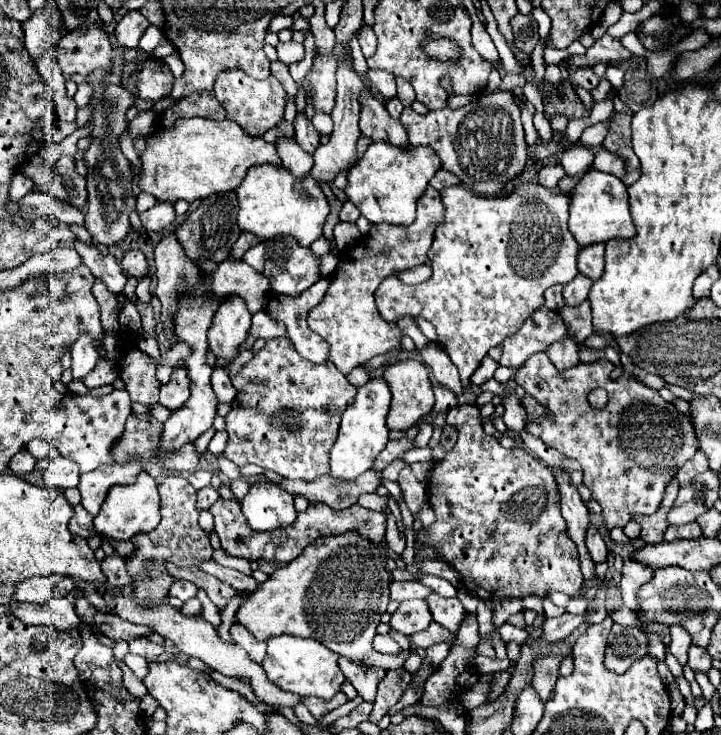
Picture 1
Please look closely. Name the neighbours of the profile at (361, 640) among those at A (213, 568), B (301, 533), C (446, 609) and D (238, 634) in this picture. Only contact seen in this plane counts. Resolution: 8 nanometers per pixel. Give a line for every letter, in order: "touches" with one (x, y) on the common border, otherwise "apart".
A: touches (255, 590)
B: touches (361, 534)
C: apart
D: touches (249, 631)

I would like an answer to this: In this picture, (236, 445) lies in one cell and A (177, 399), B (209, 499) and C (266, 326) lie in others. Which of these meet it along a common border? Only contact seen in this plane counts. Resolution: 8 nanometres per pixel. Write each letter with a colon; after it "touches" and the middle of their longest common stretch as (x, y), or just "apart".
A: apart
B: apart
C: touches (275, 337)

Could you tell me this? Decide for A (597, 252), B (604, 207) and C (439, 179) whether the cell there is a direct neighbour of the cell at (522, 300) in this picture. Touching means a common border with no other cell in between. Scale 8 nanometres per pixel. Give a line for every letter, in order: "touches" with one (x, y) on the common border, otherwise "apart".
A: touches (576, 260)
B: touches (567, 223)
C: touches (450, 186)

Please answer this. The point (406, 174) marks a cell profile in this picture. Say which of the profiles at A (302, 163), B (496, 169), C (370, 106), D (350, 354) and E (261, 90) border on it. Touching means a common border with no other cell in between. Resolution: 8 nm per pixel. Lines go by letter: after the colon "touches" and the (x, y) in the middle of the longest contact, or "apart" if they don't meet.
A: apart
B: touches (432, 151)
C: touches (391, 144)
D: touches (414, 218)
E: apart

